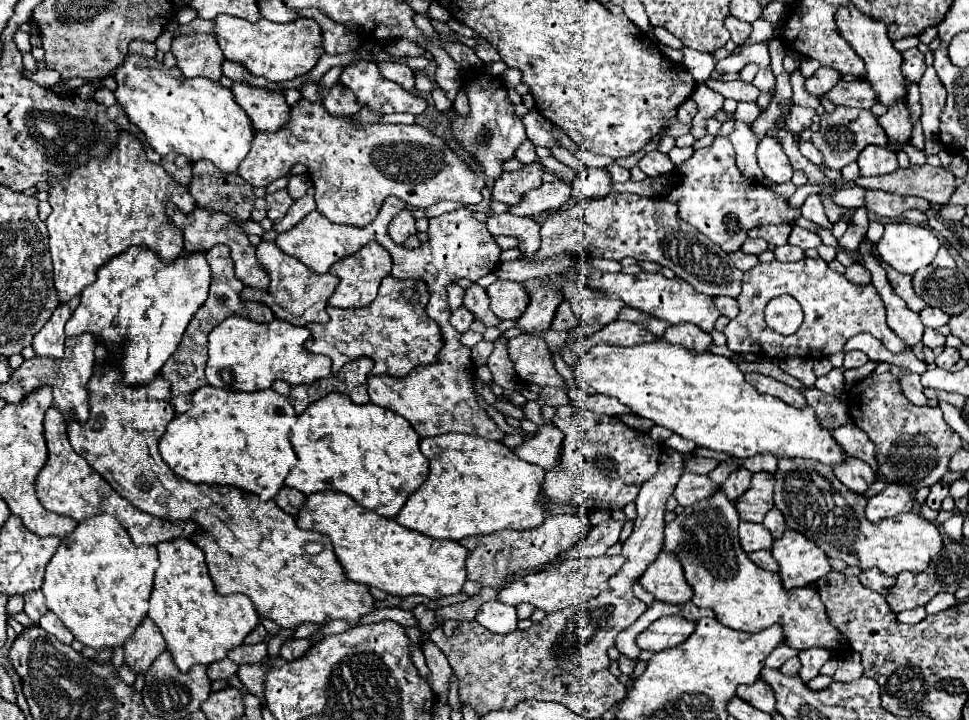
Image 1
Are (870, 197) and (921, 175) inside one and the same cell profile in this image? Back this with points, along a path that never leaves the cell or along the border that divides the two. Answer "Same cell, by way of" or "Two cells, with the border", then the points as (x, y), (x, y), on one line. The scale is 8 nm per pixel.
Two cells, with the border (865, 190), (883, 191), (890, 192), (894, 195), (918, 197), (918, 199), (928, 200), (932, 204), (932, 207)

